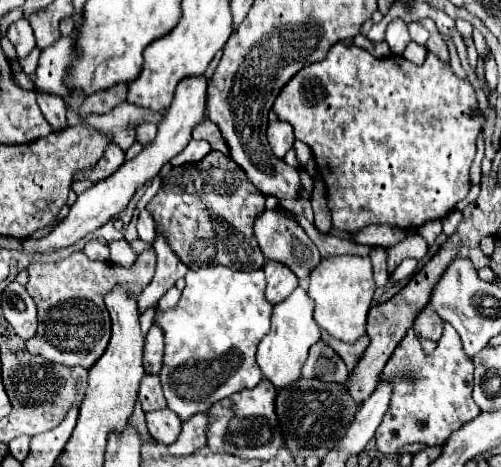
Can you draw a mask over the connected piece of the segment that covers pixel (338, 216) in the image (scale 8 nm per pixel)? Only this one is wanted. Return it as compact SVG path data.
M337 42L335 46L331 46L331 50L327 52L327 58L315 64L305 66L301 72L297 72L281 90L279 98L273 102L273 112L277 114L279 120L289 122L295 130L295 138L305 142L315 160L317 160L317 170L325 180L327 186L327 194L329 194L329 210L333 216L333 226L341 228L345 232L357 232L369 224L391 224L391 226L399 226L403 230L417 230L419 226L423 226L429 220L441 220L445 218L459 200L463 200L471 188L471 180L469 180L469 168L471 162L475 158L477 152L477 136L483 130L485 120L481 116L471 116L471 110L477 108L477 96L475 90L471 86L471 82L463 82L459 80L451 66L447 62L441 62L435 54L427 54L427 60L423 66L417 66L409 60L405 60L403 56L387 56L387 58L375 58L373 54L369 54L363 48L357 46L345 46L341 42Z

